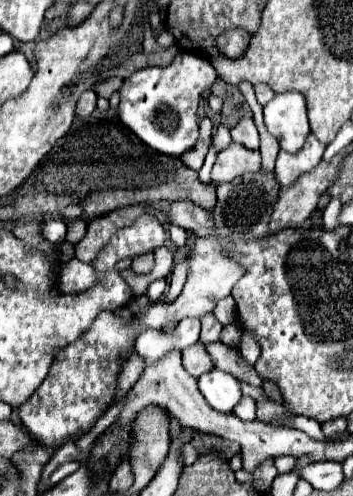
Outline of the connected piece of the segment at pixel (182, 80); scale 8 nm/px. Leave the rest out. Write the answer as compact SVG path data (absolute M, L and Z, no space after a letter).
M179 53L167 67L145 67L129 75L119 89L121 121L155 151L183 155L199 137L199 101L217 79L217 71L207 61L197 53Z

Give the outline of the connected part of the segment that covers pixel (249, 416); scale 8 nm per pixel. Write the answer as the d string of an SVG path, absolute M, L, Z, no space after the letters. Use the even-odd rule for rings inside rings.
M243 395L241 397L241 401L235 405L235 409L233 409L233 413L239 417L239 419L243 419L243 421L253 421L255 419L255 401L251 399L251 397L247 397L247 395Z

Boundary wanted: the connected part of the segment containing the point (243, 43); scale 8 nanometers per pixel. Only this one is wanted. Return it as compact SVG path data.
M233 29L217 37L217 45L223 51L223 55L227 55L229 59L237 59L237 57L243 57L249 45L249 35L243 29Z

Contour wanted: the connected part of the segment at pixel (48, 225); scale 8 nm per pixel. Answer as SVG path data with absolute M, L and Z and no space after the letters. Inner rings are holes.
M49 219L43 221L41 225L41 237L47 239L49 243L65 241L65 233L67 233L67 223L63 219Z

